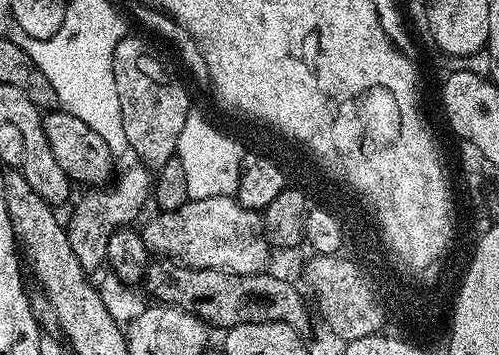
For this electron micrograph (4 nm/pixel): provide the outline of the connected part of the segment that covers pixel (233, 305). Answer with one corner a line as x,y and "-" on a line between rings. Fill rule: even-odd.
158,256
146,270
144,286
151,299
179,306
189,314
197,314
210,328
284,322
296,327
299,332
306,331
310,324
310,314
303,296
292,283
270,273
229,274
223,270
201,270
195,266
184,266
173,258

